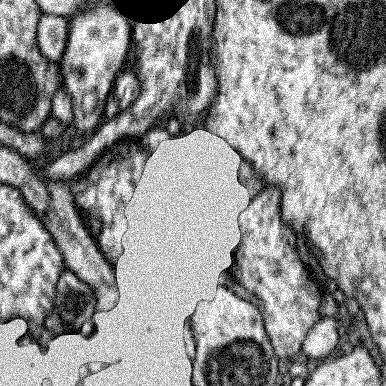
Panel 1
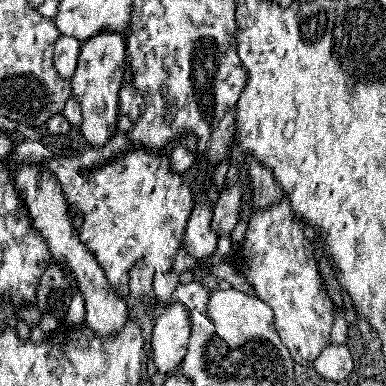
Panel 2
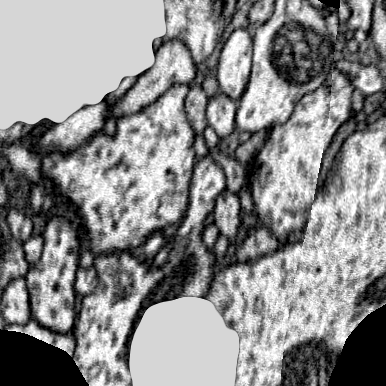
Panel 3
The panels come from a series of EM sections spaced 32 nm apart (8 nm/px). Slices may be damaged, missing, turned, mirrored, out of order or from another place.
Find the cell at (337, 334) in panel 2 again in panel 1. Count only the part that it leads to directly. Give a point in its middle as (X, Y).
(328, 307)

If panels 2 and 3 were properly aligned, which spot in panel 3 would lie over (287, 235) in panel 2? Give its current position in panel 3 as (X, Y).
(291, 214)

